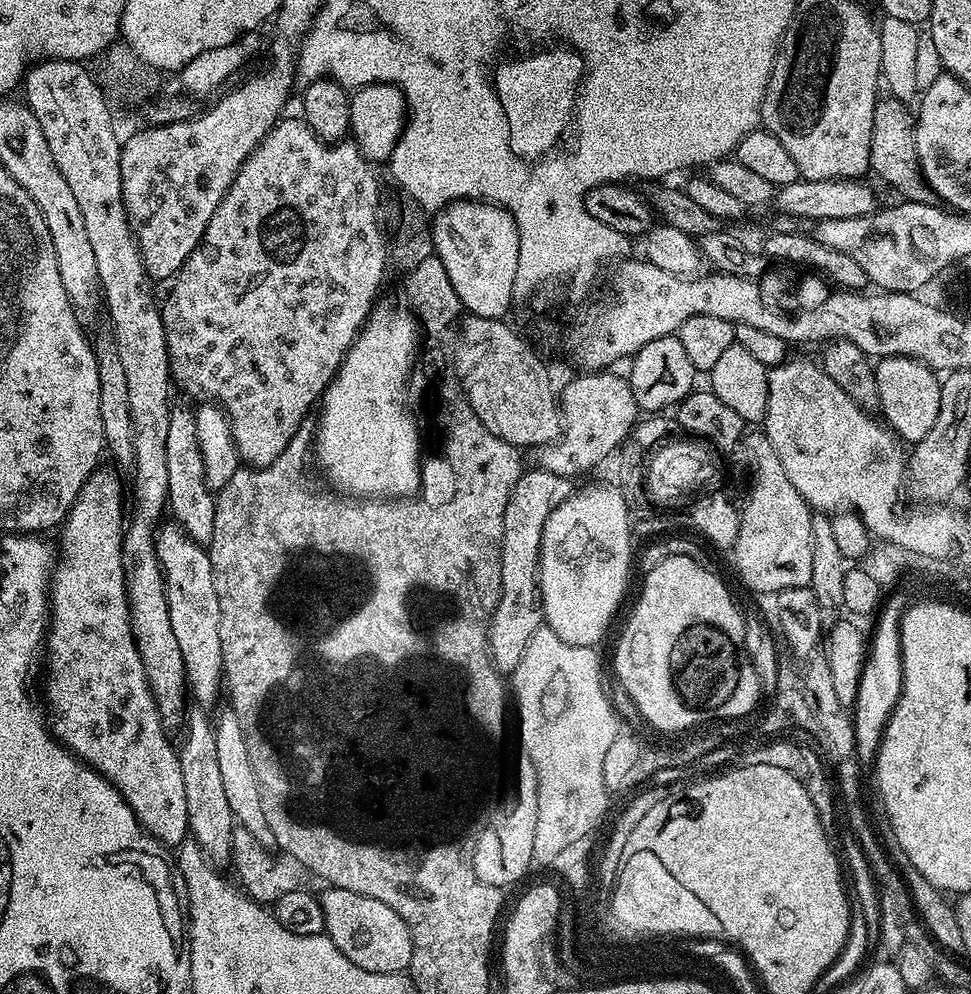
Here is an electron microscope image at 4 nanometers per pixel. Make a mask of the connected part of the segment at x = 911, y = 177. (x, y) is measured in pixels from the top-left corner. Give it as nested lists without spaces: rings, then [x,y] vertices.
[[[891,98],[877,99],[874,110],[874,134],[870,144],[871,171],[877,172],[892,188],[901,192],[904,200],[927,201],[930,189],[920,171],[916,156],[916,118],[905,101]]]

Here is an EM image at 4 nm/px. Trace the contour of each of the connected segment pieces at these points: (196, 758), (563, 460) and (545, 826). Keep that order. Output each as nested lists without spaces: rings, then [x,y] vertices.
[[[196,706],[187,713],[188,729],[184,732],[184,745],[179,745],[182,782],[186,782],[186,810],[191,839],[204,849],[208,859],[217,866],[227,865],[232,858],[232,832],[238,827],[230,802],[226,798],[216,749],[216,730],[209,713]]]
[[[588,370],[580,375],[584,376],[574,377],[558,396],[562,417],[560,439],[539,449],[539,467],[569,478],[577,478],[602,463],[624,439],[631,437],[641,415],[634,402],[634,390],[630,390],[621,373],[619,376],[616,370]]]
[[[542,626],[534,630],[530,642],[526,642],[526,650],[518,662],[515,672],[511,673],[510,684],[516,687],[516,704],[520,707],[520,744],[524,747],[527,763],[534,766],[536,771],[536,789],[538,790],[538,826],[534,829],[534,854],[533,861],[537,865],[545,864],[551,866],[555,858],[566,846],[577,841],[583,836],[588,836],[592,831],[591,828],[599,822],[604,816],[604,811],[608,808],[608,799],[610,793],[606,782],[602,778],[602,762],[606,762],[606,750],[610,750],[610,745],[614,743],[614,738],[621,735],[622,728],[616,721],[616,712],[612,709],[612,704],[608,701],[608,696],[604,693],[604,684],[600,681],[600,656],[596,653],[595,647],[587,648],[586,646],[574,646],[570,642],[562,642],[554,630]]]

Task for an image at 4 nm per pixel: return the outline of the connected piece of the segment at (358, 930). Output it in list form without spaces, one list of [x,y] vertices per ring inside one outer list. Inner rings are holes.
[[[325,887],[319,893],[322,914],[324,915],[324,932],[354,962],[354,966],[362,966],[362,970],[370,970],[378,974],[391,972],[407,973],[412,966],[412,935],[406,922],[386,902],[378,902],[378,898],[366,898],[362,894],[354,894],[354,890]]]

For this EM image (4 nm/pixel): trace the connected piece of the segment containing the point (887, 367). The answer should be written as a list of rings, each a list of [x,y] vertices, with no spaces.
[[[885,356],[875,361],[874,367],[880,399],[879,415],[901,441],[916,445],[930,434],[930,426],[934,426],[934,418],[938,418],[941,377],[921,360],[909,356]]]

